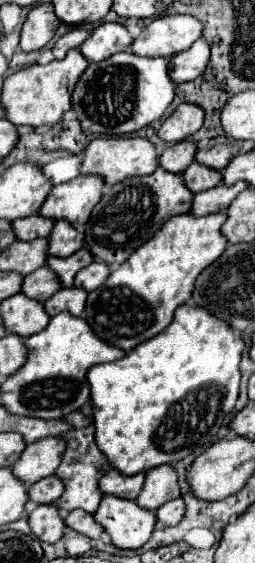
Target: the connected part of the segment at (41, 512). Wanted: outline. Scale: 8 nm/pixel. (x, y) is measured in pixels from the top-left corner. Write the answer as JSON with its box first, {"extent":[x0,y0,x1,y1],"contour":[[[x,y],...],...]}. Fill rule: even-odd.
{"extent":[28,504,64,544],"contour":[[[54,504],[38,506],[28,516],[28,524],[30,524],[32,534],[48,544],[58,542],[64,532],[64,520],[58,516],[58,508]]]}

